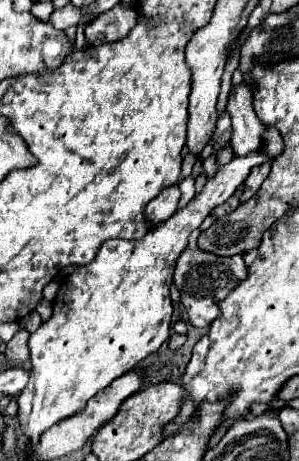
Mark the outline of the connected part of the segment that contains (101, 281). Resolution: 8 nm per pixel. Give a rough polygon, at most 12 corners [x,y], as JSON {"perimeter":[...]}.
{"perimeter":[[261,153],[143,239],[105,241],[29,337],[29,445],[169,339],[175,261]]}

